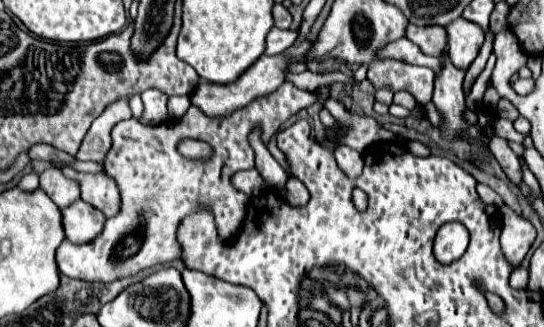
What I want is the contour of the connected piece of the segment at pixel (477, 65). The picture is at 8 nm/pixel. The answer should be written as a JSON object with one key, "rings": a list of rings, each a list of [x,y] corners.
{"rings":[[[487,30],[487,34],[485,34],[485,42],[483,42],[483,46],[481,46],[481,50],[479,50],[477,58],[475,58],[475,60],[471,62],[471,66],[467,68],[467,76],[465,76],[465,90],[467,90],[467,88],[471,88],[471,84],[475,82],[475,78],[483,72],[485,62],[487,62],[487,58],[489,58],[491,50],[493,50],[493,38],[495,38],[495,34],[493,34],[491,30]]]}

